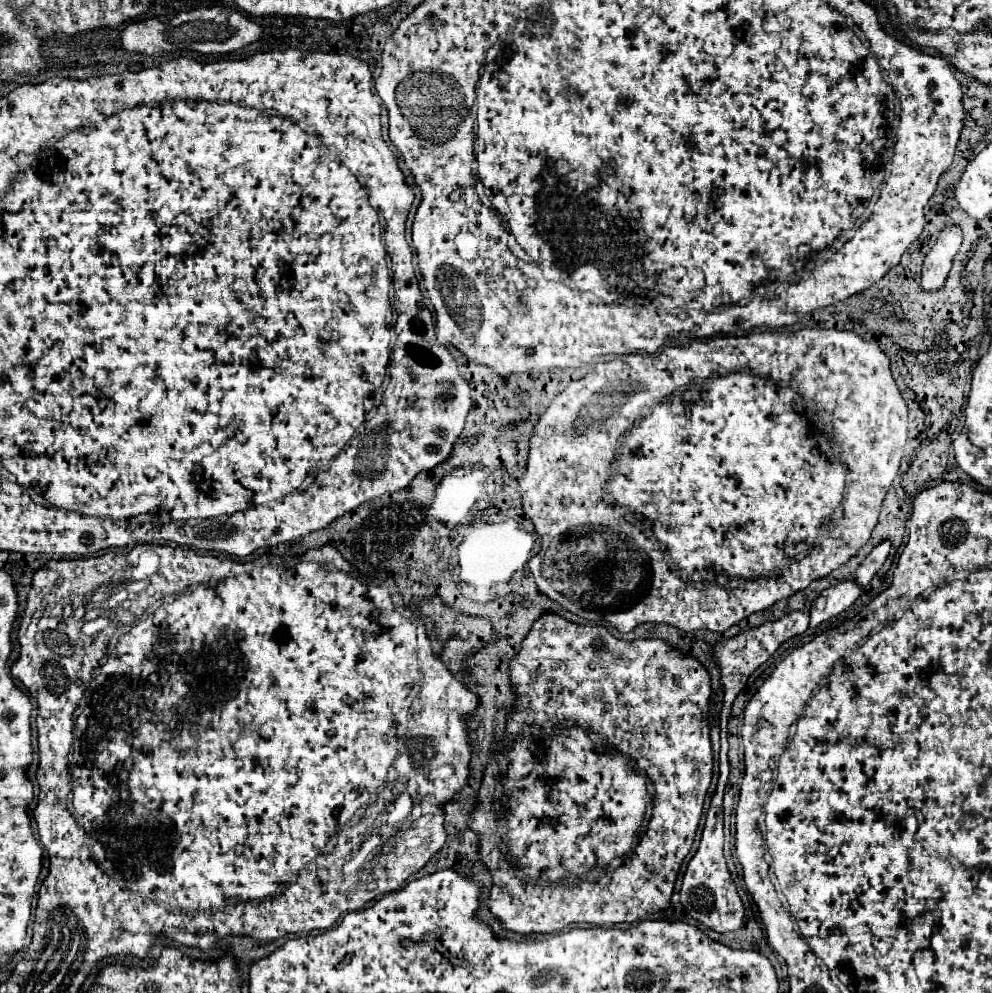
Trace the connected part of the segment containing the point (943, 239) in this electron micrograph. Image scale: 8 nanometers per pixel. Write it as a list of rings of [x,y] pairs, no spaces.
[[[948,225],[942,229],[936,245],[928,251],[922,265],[922,289],[936,289],[944,285],[950,271],[952,259],[962,243],[962,231],[958,225]]]

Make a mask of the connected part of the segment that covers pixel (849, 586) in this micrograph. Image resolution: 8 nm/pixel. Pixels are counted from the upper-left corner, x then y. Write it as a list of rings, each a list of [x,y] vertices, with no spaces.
[[[842,579],[836,585],[824,589],[810,607],[810,627],[820,625],[822,621],[828,621],[830,617],[836,617],[844,609],[848,609],[862,593],[862,587],[852,579]]]

